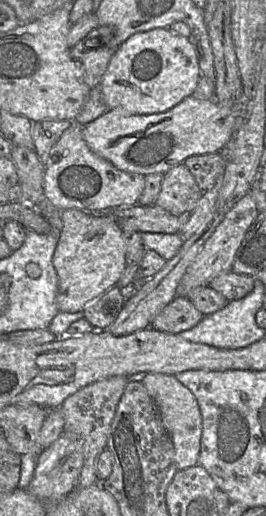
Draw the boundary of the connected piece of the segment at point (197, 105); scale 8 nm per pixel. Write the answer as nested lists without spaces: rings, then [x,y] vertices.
[[[192,95],[168,111],[132,114],[108,109],[82,128],[89,148],[116,168],[130,173],[164,174],[193,155],[220,152],[232,140],[241,122],[240,108],[221,106],[215,99],[199,100]]]

